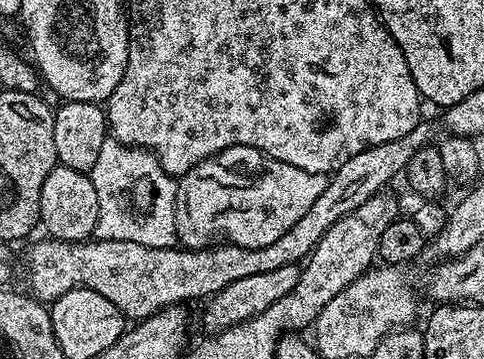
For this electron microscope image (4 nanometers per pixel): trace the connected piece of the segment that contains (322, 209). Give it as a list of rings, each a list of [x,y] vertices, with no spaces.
[[[421,123],[414,127],[402,139],[394,139],[390,143],[375,145],[364,151],[358,151],[342,167],[334,170],[328,177],[328,186],[318,199],[314,199],[314,207],[282,235],[282,239],[274,239],[274,243],[266,243],[266,247],[238,247],[227,243],[217,244],[215,247],[209,247],[203,251],[193,251],[183,247],[173,247],[163,249],[162,247],[146,247],[142,243],[130,243],[129,241],[102,241],[99,239],[89,239],[86,241],[53,241],[43,239],[36,241],[28,249],[28,285],[31,296],[38,301],[51,303],[57,301],[66,291],[75,289],[89,289],[98,291],[98,295],[106,295],[114,307],[124,314],[128,319],[143,319],[164,309],[167,305],[175,303],[186,303],[190,297],[211,298],[213,295],[222,292],[230,283],[238,279],[246,279],[246,275],[262,275],[265,271],[274,271],[278,267],[286,267],[303,262],[314,251],[314,247],[350,211],[362,207],[366,199],[377,196],[380,189],[387,181],[392,181],[396,176],[403,174],[408,168],[408,163],[416,149],[422,149],[425,145],[433,140],[432,133],[426,127],[427,124]]]

